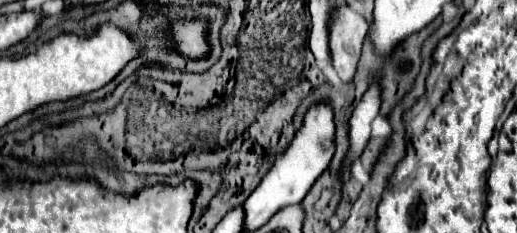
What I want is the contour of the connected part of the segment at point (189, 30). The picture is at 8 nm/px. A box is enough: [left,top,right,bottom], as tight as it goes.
[171,20,209,58]

